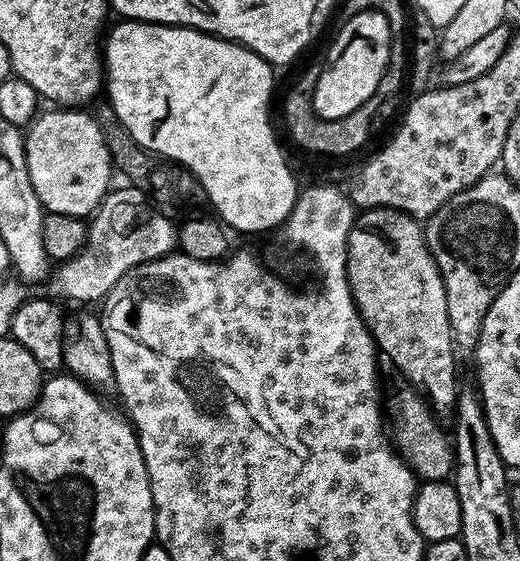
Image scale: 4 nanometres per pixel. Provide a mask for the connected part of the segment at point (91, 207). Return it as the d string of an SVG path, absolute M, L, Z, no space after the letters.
M51 107L48 113L40 112L26 130L23 146L33 191L46 212L57 215L73 215L84 219L90 218L112 188L111 152L105 143L102 124L98 120L95 122L82 108Z

